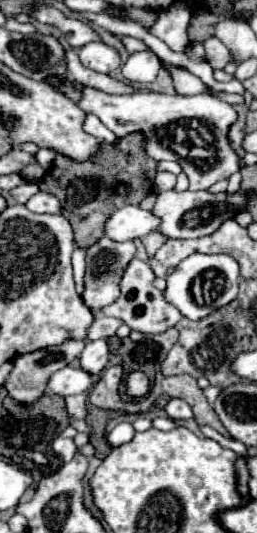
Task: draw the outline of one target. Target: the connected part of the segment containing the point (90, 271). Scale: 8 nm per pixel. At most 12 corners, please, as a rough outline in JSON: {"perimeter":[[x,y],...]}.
{"perimeter":[[102,237],[86,251],[84,303],[94,313],[120,295],[132,241]]}

